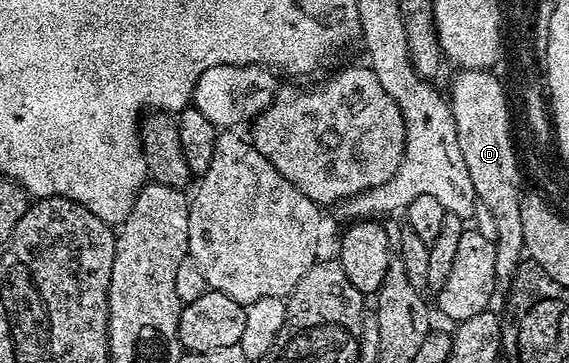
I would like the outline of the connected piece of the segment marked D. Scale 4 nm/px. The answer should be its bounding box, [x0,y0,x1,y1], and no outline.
[449,69,525,283]

